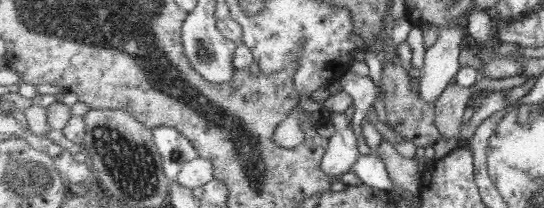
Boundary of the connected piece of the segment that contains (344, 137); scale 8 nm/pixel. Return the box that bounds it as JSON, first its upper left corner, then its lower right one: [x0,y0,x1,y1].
[320,113,360,177]

